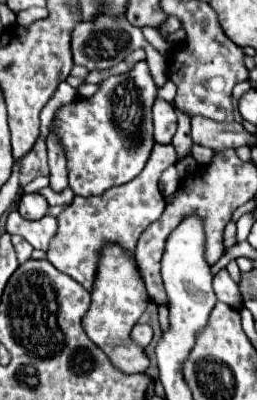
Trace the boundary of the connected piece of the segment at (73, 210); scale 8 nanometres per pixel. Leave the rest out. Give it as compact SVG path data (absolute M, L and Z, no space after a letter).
M154 142L146 166L142 168L142 172L134 180L130 180L122 186L108 188L100 196L90 196L90 198L76 196L74 202L58 216L58 232L50 240L50 248L46 252L46 258L58 270L70 274L86 290L90 290L92 280L94 280L94 272L96 272L96 258L98 258L100 246L104 242L118 242L126 250L134 250L140 234L152 222L156 222L158 216L162 214L166 200L160 192L158 180L160 180L162 172L172 164L176 164L174 146Z

